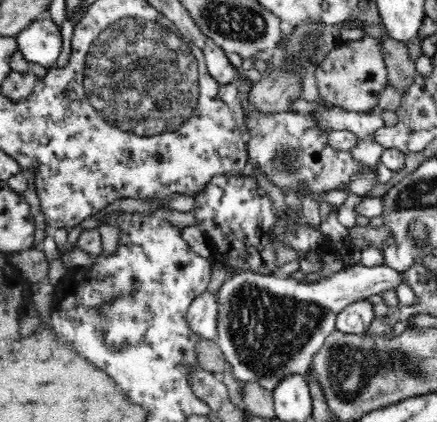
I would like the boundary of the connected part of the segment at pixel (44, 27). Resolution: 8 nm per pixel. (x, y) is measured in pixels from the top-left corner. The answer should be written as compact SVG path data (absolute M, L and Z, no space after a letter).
M48 16L34 21L16 36L18 50L30 64L37 63L46 68L56 65L62 53L62 30Z

